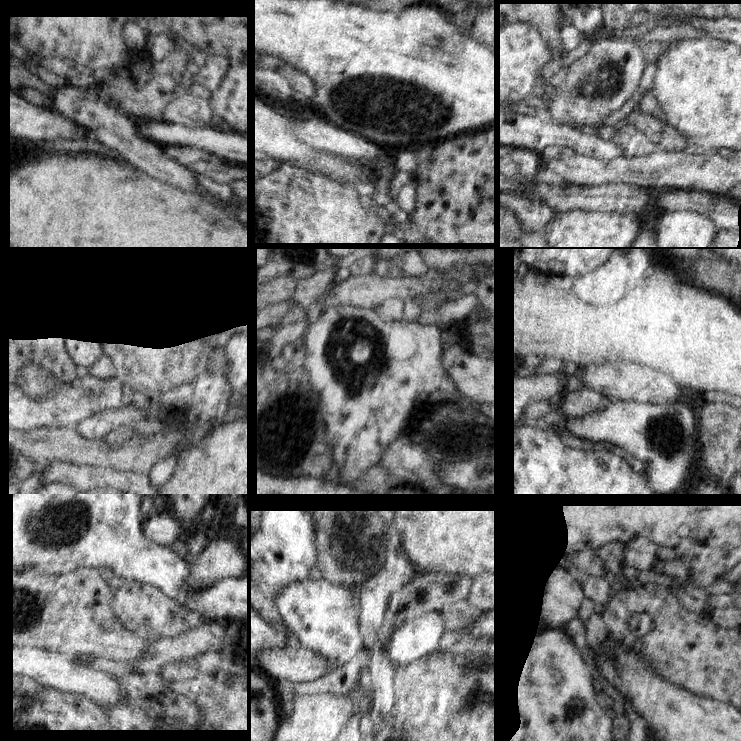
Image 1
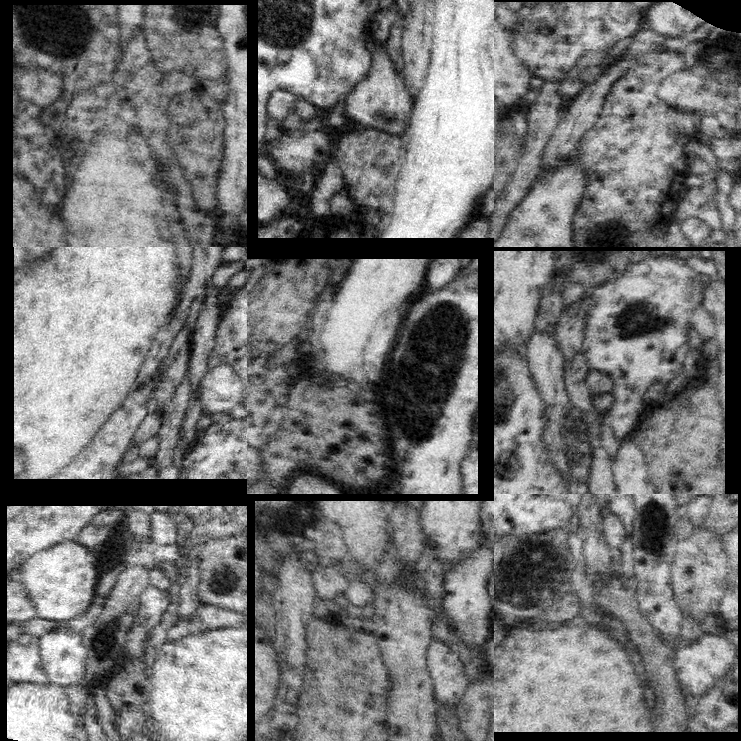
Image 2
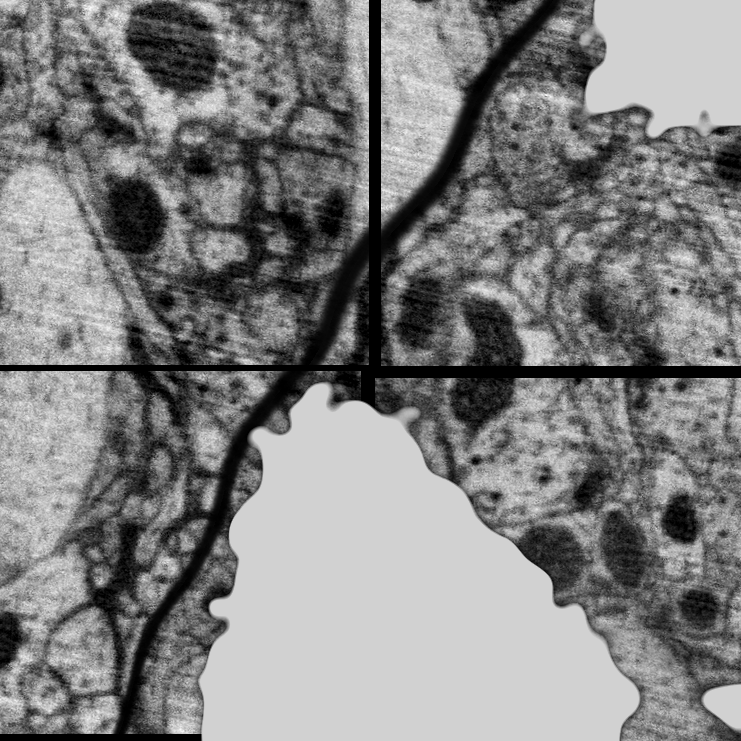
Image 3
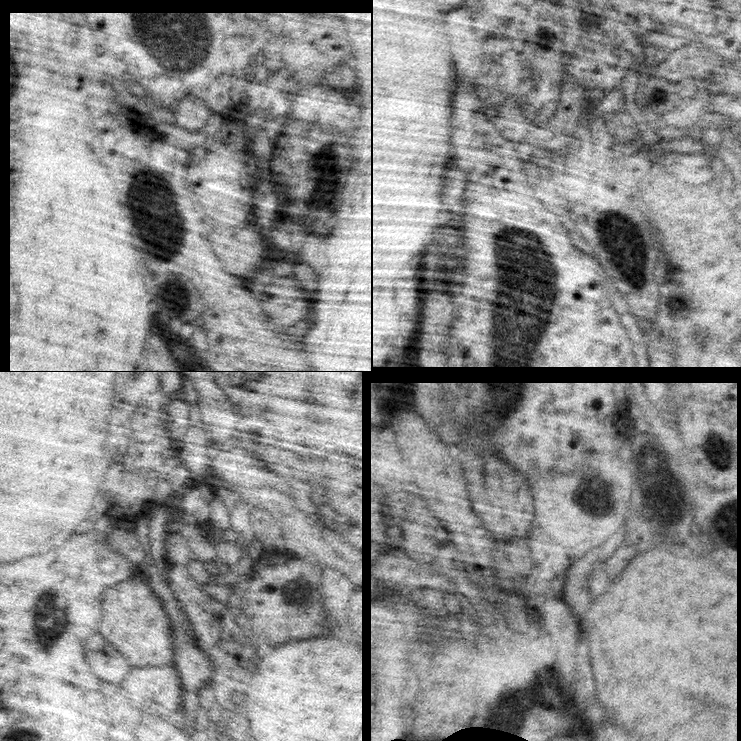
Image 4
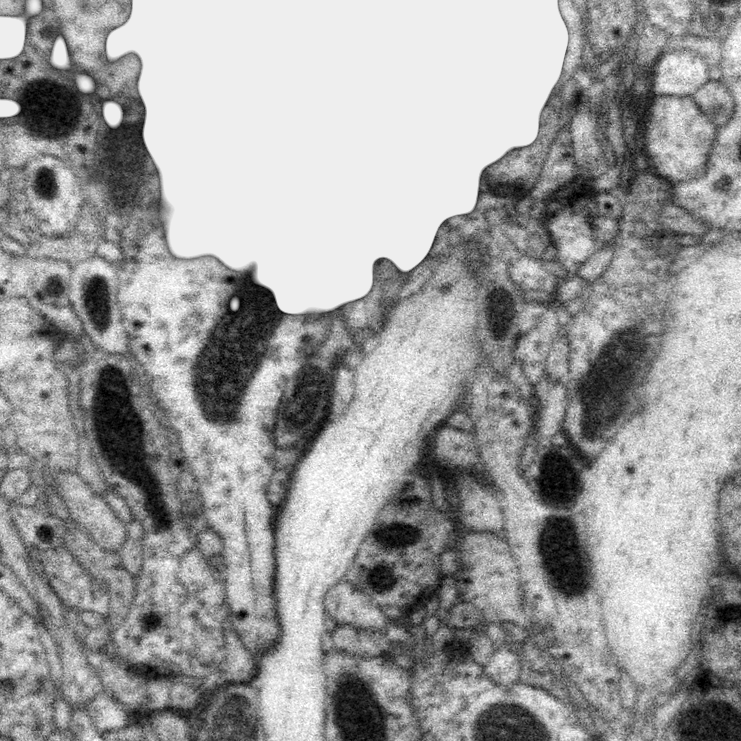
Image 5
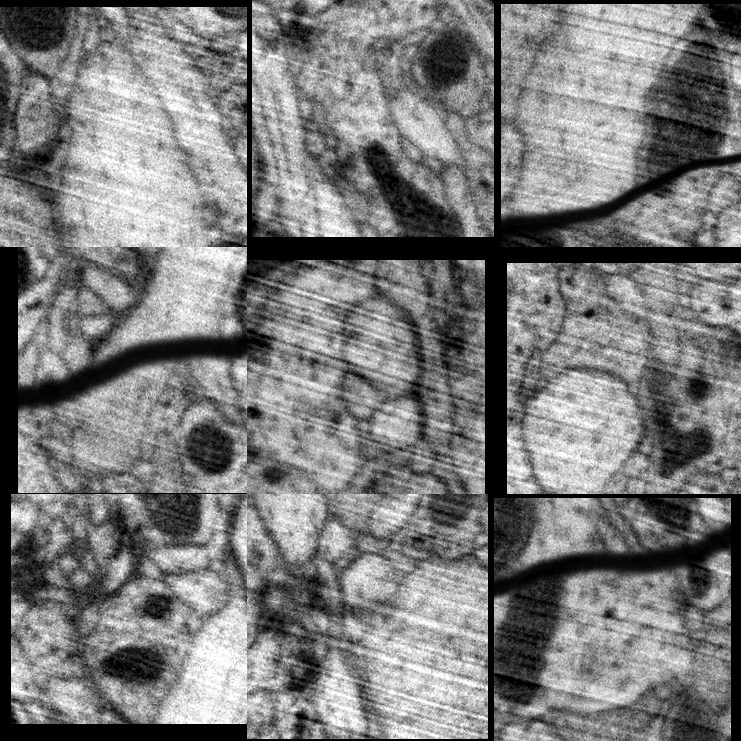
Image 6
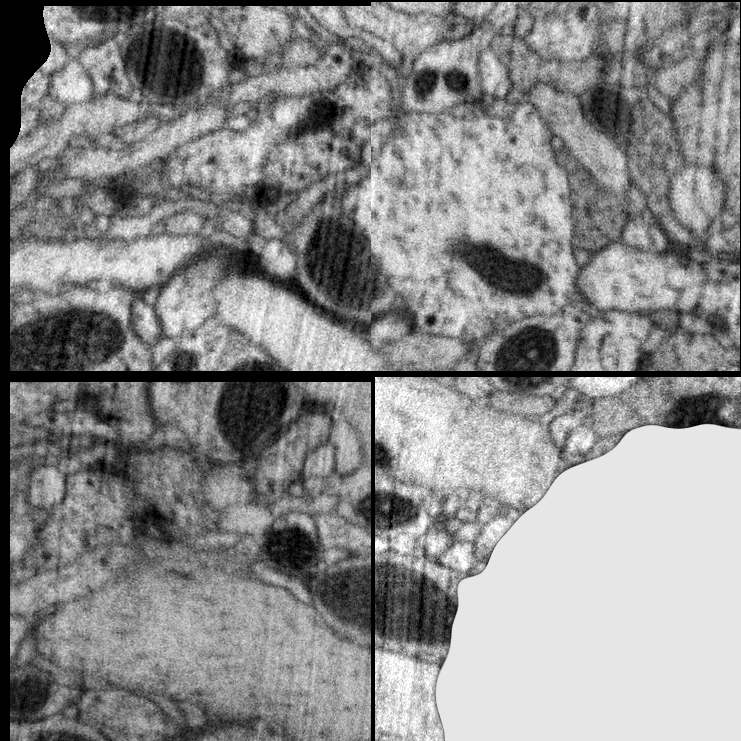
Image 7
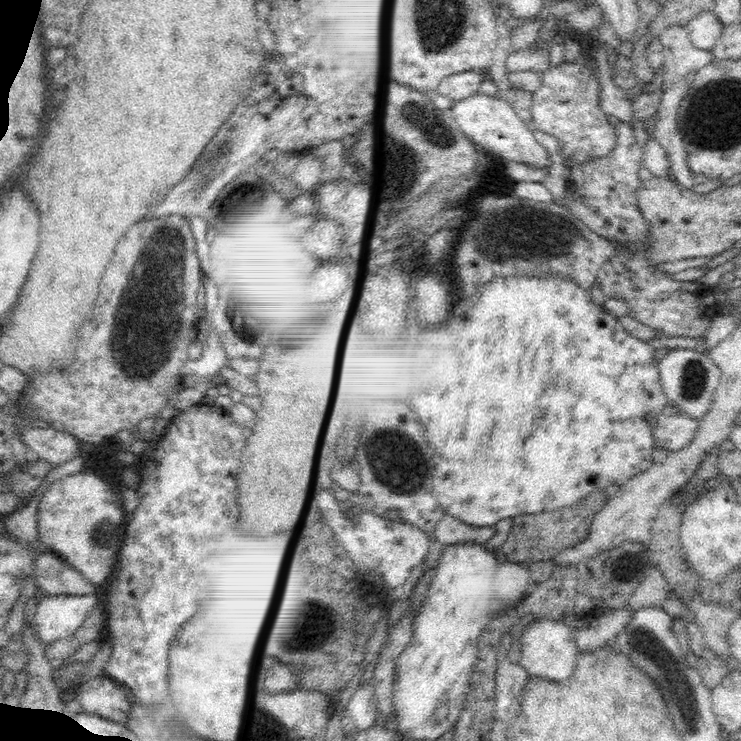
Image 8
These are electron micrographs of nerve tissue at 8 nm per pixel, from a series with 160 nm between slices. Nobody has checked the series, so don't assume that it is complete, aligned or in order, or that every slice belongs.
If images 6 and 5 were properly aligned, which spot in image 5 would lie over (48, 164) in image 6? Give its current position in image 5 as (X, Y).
(725, 606)

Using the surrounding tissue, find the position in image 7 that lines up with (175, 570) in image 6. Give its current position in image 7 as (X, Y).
(145, 346)

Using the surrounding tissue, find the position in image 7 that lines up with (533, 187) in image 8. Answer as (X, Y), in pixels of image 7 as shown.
(276, 241)

